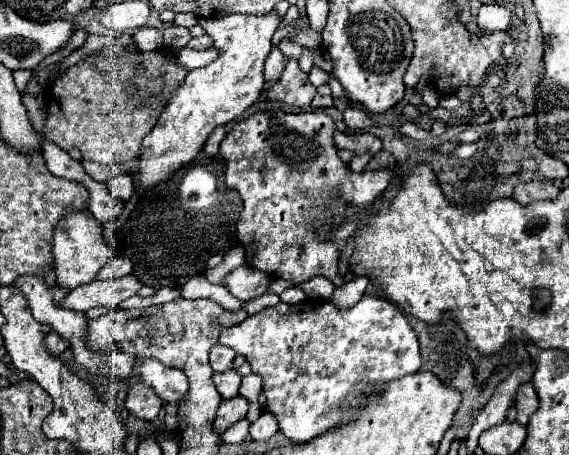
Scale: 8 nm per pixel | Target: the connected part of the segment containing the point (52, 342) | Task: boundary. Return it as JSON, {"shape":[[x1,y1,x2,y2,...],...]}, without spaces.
{"shape":[[49,332,49,334,45,336,43,346,45,346,47,352,51,352,51,354,55,354,55,356,59,356,63,350,67,350,67,342,65,342,59,334,55,334,55,332]]}

